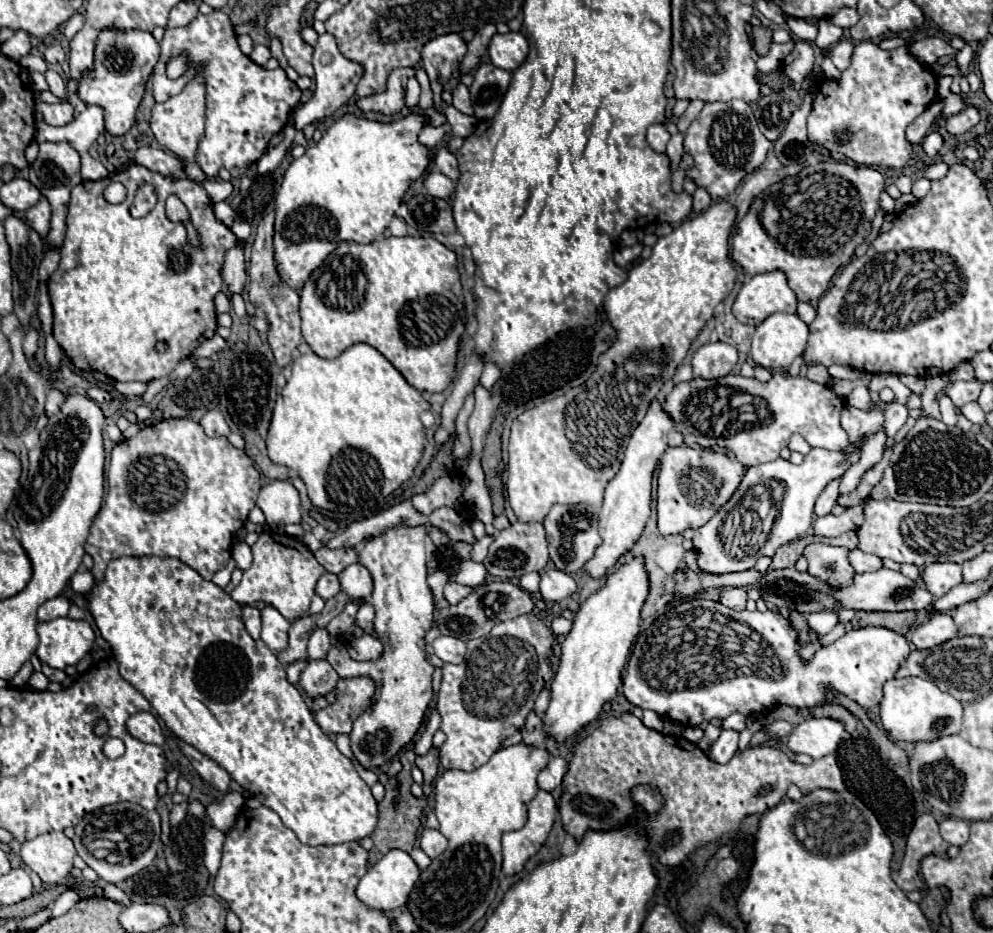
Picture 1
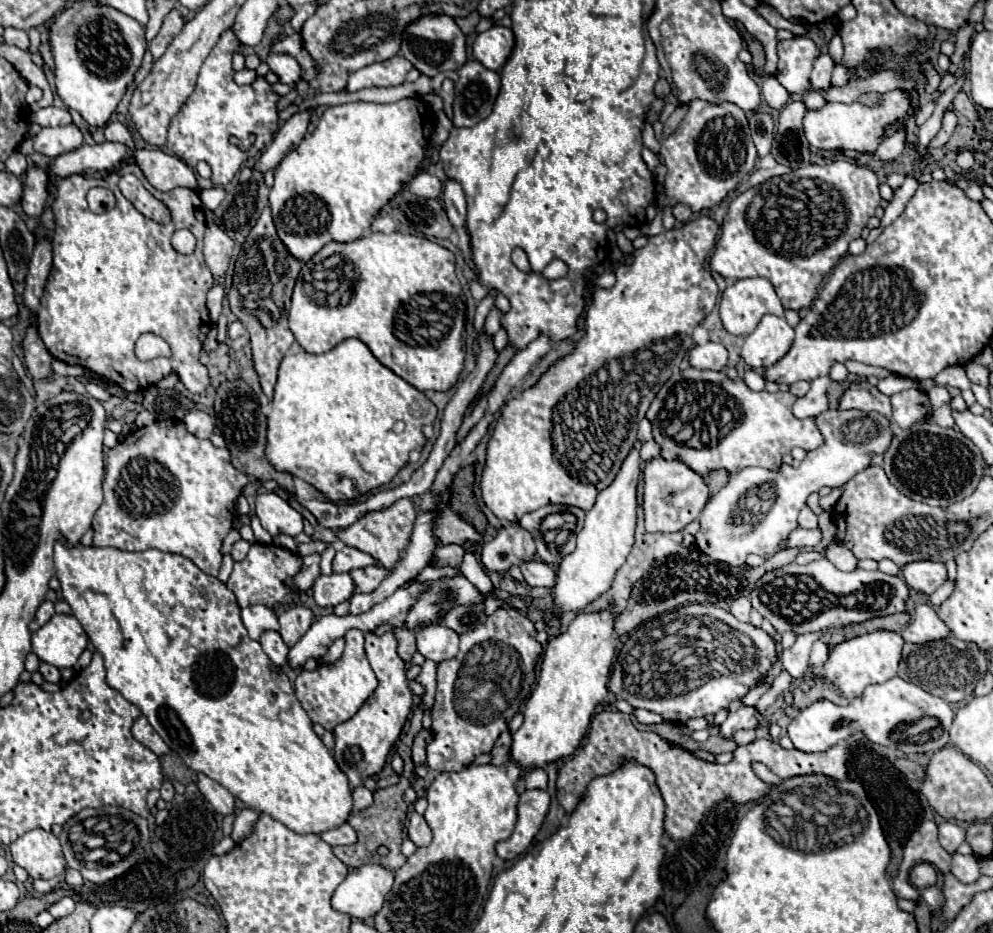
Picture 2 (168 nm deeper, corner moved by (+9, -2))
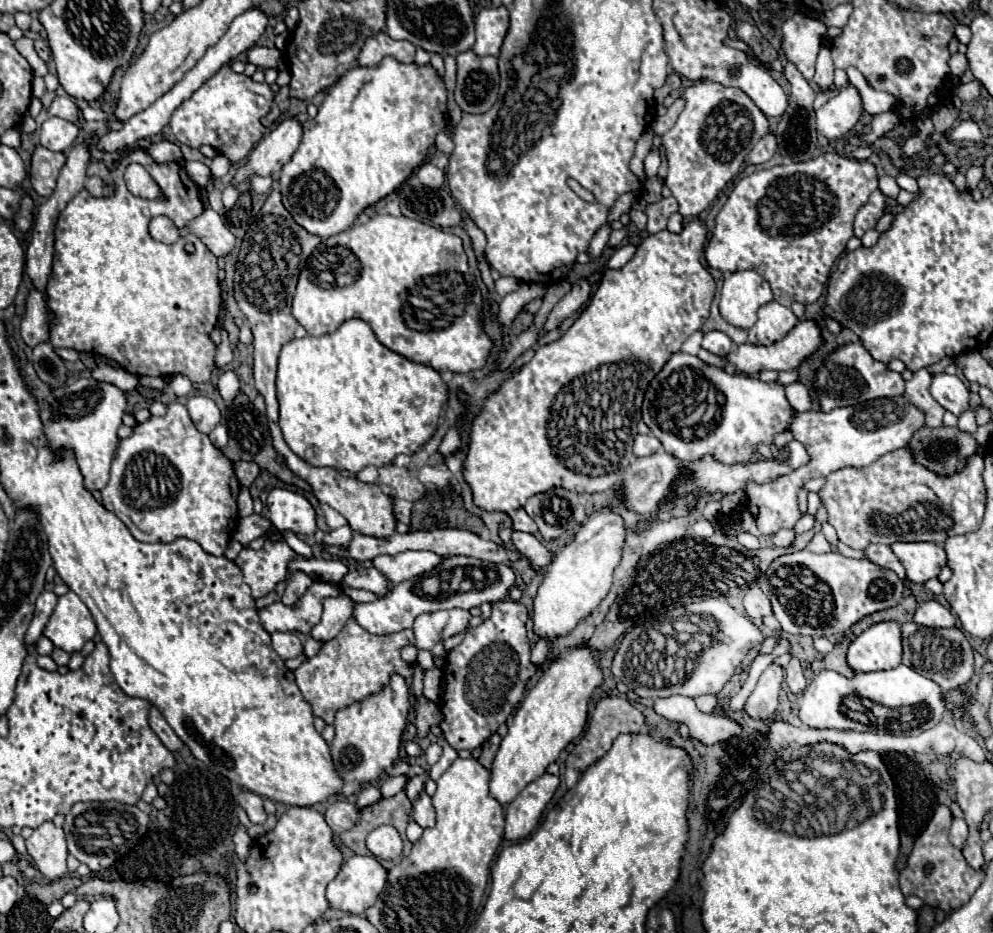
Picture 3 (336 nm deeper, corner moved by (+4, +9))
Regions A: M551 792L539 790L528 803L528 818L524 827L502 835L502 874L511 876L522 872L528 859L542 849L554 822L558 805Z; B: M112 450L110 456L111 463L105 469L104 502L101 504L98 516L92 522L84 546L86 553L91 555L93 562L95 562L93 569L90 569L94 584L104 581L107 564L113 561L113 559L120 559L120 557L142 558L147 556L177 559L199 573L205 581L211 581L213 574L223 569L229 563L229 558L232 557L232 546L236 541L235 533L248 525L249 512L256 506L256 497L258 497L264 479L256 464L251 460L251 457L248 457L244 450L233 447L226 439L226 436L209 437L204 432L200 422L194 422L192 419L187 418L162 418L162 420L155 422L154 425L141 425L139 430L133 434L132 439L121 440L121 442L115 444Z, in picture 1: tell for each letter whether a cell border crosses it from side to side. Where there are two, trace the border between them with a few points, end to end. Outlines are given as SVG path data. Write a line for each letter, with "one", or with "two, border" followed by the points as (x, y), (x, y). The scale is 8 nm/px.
A: one
B: one

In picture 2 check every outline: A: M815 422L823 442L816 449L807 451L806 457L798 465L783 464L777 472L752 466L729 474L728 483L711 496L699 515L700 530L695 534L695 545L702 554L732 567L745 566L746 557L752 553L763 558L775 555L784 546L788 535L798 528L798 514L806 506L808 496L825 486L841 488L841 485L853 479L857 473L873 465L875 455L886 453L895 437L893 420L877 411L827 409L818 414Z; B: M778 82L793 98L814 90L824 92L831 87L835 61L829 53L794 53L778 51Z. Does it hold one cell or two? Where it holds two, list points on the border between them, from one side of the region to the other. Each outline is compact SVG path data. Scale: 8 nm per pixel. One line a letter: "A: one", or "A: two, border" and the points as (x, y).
A: one
B: two, border (821, 54), (813, 61), (809, 74), (812, 89)

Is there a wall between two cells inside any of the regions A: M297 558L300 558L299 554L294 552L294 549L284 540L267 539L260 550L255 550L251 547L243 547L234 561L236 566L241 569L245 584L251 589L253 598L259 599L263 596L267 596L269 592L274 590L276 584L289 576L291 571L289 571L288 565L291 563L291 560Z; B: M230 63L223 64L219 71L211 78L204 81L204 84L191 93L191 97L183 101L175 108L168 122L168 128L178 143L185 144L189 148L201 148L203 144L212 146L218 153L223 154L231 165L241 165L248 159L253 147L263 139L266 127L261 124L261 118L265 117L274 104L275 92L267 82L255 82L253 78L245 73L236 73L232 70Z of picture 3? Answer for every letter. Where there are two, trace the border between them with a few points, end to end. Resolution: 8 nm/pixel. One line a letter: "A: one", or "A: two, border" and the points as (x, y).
A: one
B: one

